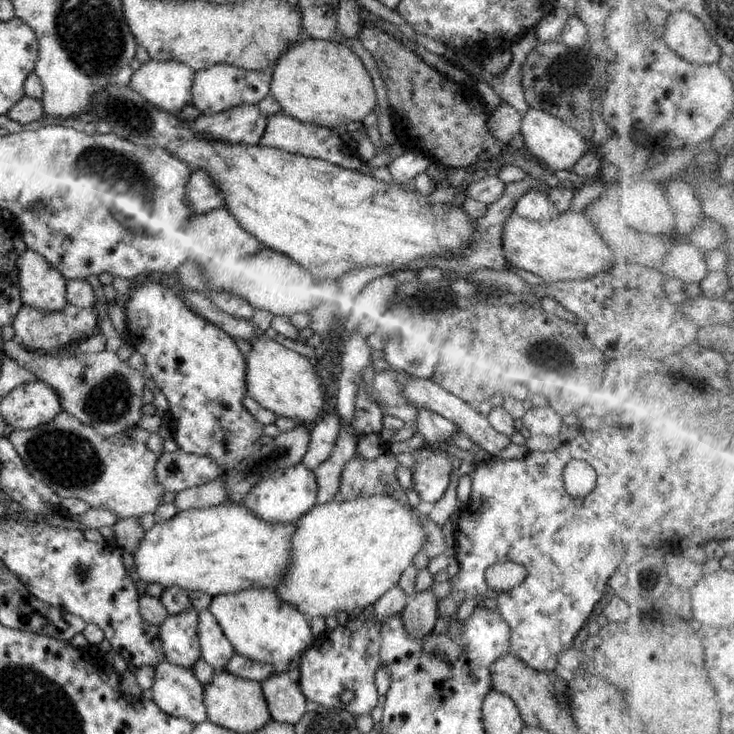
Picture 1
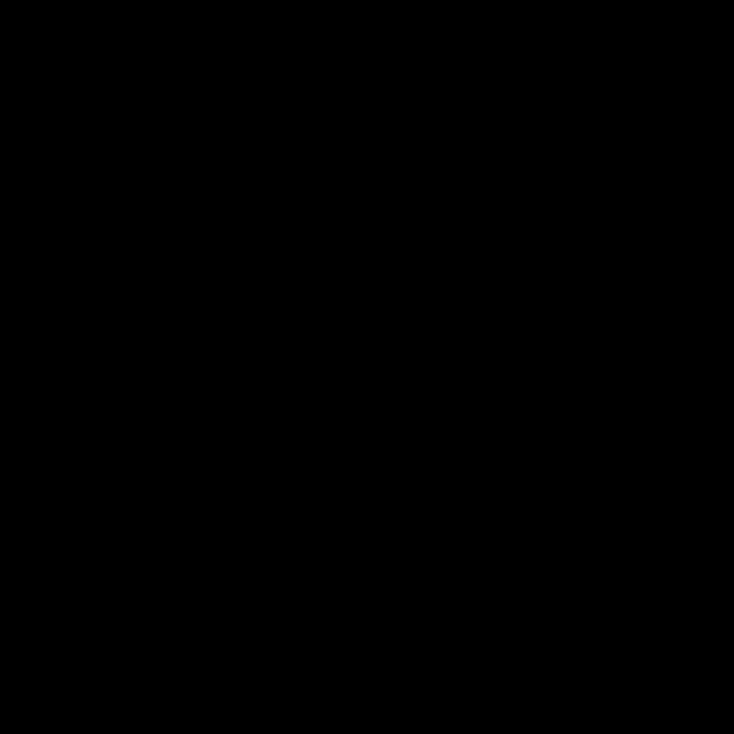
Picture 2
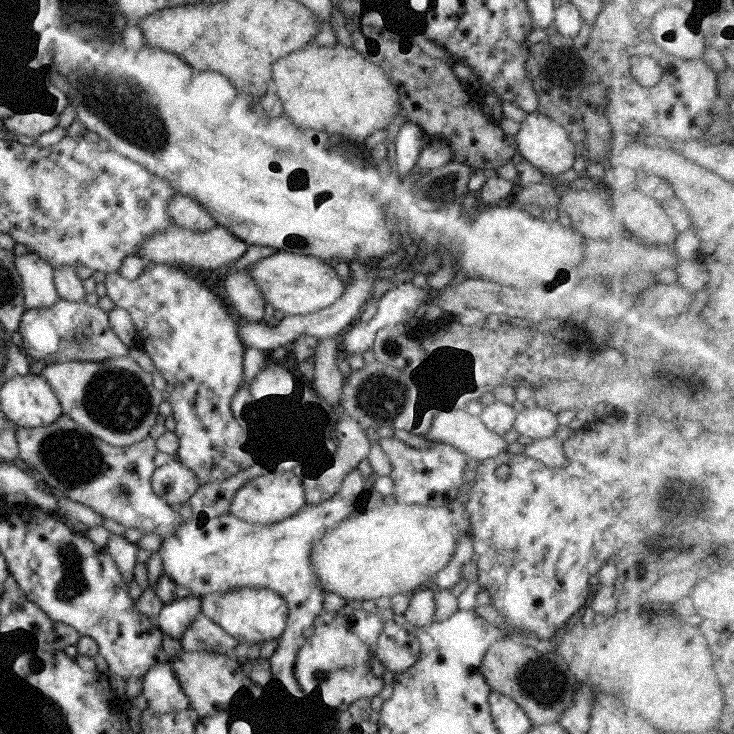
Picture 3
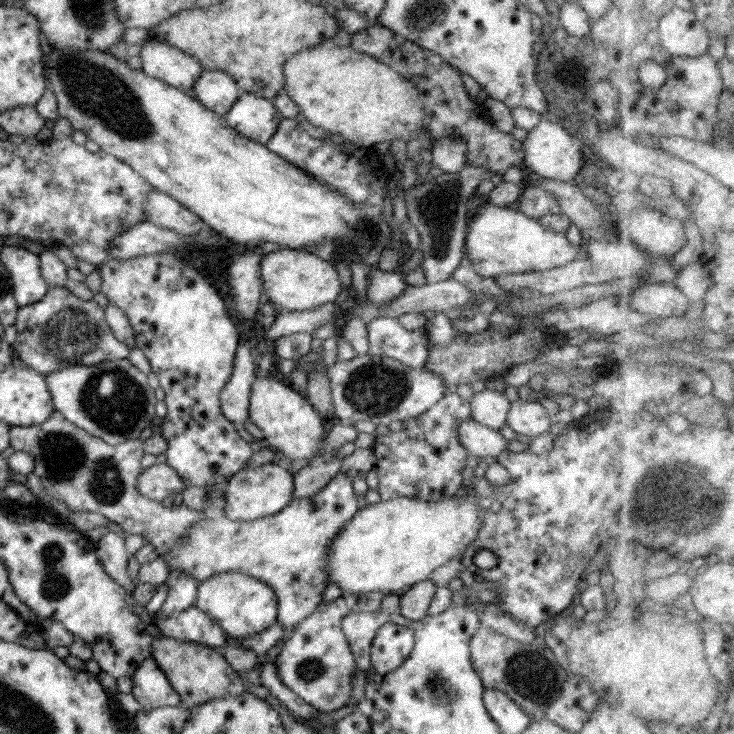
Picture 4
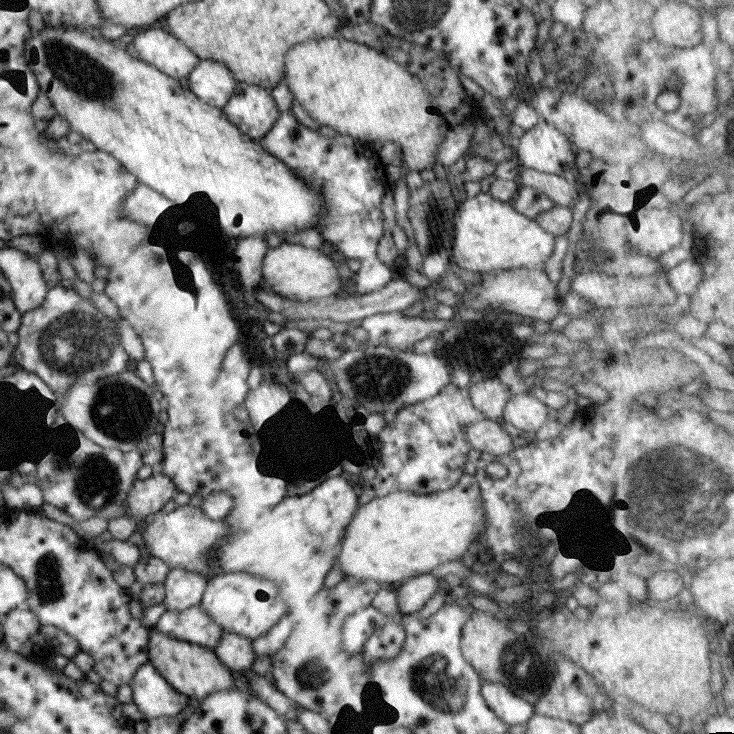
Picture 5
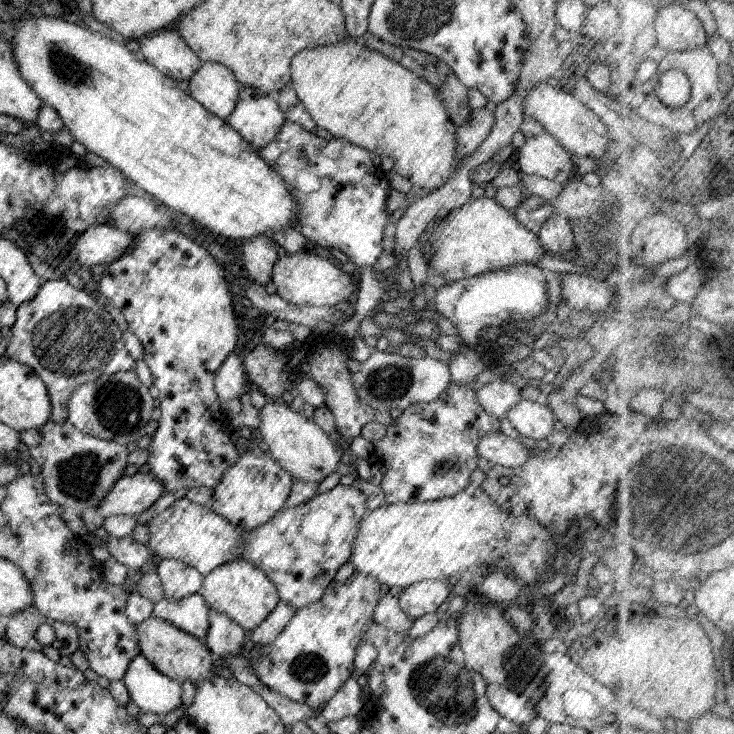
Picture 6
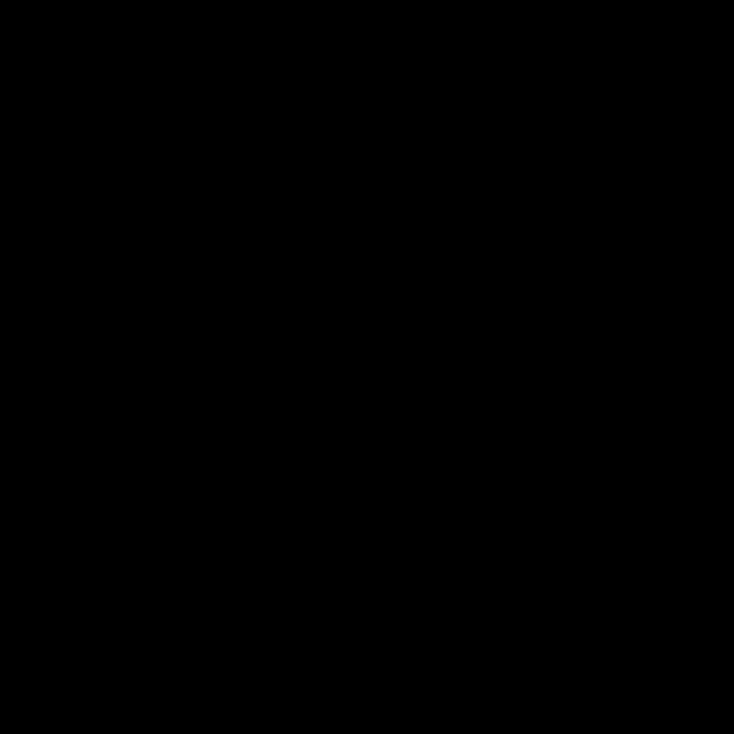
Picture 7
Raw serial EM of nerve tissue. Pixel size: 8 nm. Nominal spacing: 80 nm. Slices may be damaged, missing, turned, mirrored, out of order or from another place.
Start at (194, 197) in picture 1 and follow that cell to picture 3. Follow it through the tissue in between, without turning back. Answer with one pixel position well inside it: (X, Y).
(186, 212)

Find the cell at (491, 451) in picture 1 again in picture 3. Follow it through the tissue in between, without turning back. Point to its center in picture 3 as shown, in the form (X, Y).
(466, 431)

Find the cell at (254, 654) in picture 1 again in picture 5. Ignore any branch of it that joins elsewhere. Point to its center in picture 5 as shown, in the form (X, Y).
(247, 605)

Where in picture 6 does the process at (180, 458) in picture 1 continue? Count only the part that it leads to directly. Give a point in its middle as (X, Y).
(134, 494)

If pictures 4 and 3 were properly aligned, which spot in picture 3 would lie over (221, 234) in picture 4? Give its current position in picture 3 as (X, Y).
(228, 237)

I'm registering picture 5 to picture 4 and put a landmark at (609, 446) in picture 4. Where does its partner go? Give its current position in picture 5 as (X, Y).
(605, 440)

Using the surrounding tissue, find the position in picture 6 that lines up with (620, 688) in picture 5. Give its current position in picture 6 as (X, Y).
(624, 694)

